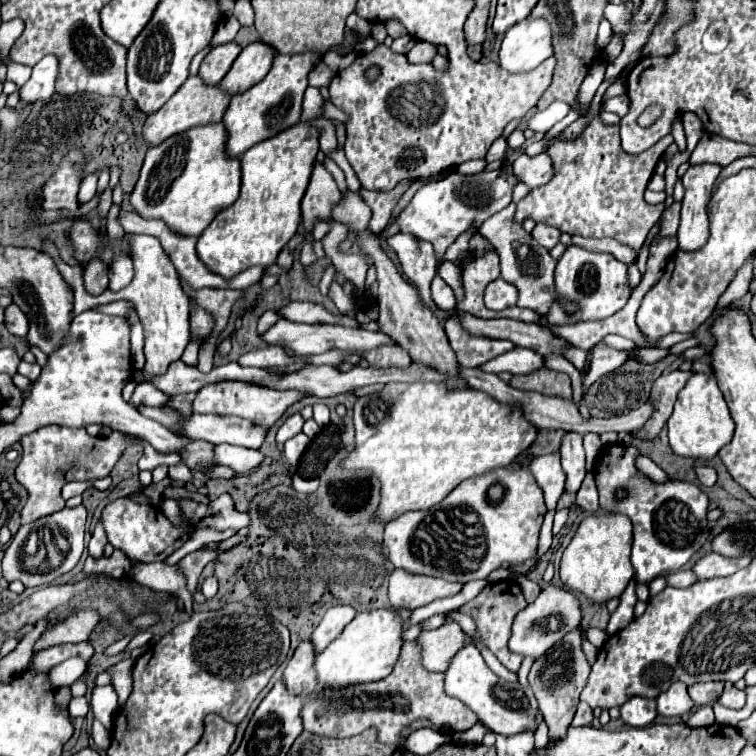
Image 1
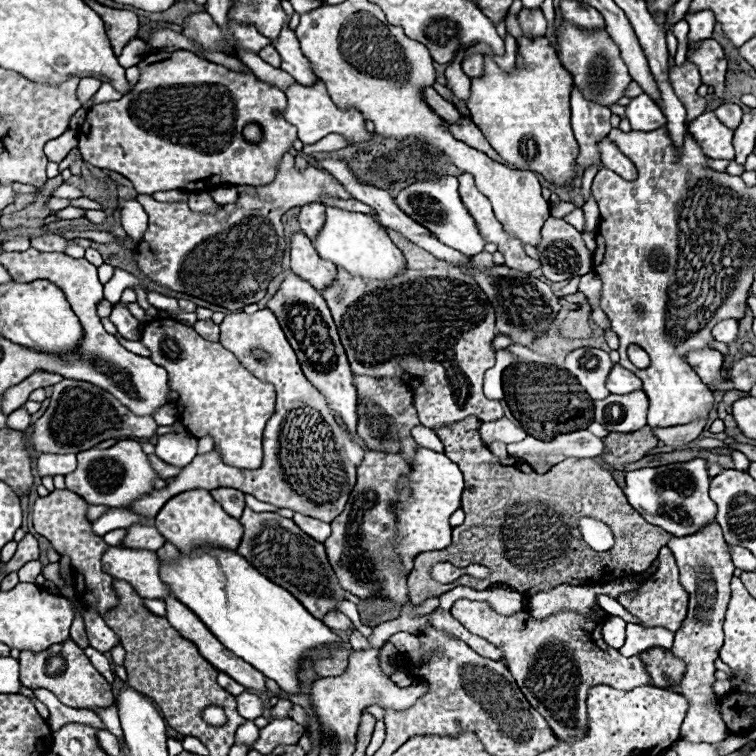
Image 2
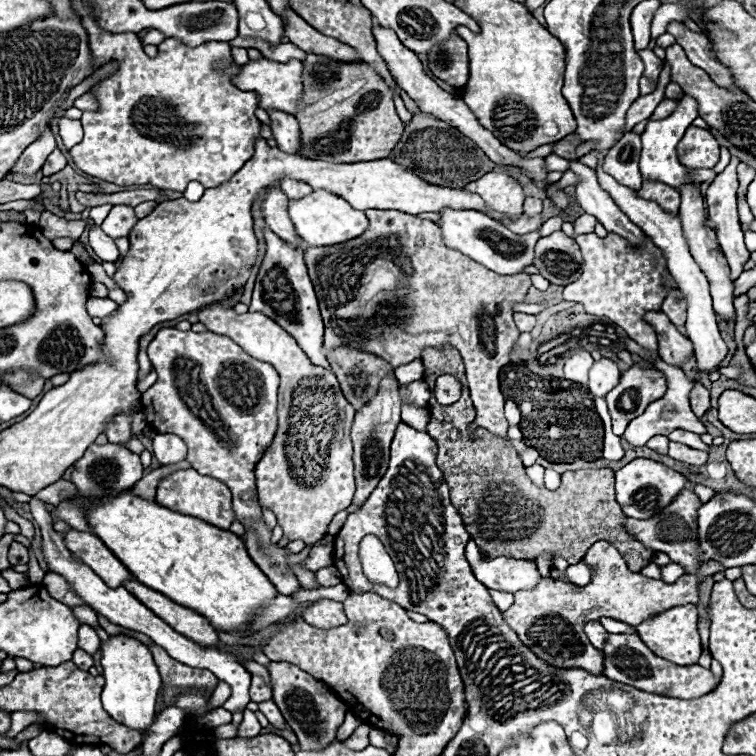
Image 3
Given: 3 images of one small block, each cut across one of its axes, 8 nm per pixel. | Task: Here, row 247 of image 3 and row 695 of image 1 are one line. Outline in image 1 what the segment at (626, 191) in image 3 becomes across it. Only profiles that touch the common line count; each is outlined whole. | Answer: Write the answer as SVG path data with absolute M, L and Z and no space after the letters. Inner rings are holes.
M674 682L666 692L656 696L656 704L662 716L684 716L694 706L682 682Z

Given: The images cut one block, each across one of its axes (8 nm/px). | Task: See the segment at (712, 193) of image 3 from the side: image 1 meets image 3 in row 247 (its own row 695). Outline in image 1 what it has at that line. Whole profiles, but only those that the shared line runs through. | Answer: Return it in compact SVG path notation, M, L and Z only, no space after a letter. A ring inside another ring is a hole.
M724 684L724 692L718 698L718 702L726 708L742 708L746 702L744 690L739 690L734 684Z

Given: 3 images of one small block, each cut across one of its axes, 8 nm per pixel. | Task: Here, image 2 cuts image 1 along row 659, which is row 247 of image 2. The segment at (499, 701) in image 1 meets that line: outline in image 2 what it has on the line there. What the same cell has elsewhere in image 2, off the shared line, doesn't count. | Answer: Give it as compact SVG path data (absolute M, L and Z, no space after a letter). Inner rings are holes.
M434 176L434 178L424 178L416 180L414 184L402 188L398 196L394 198L398 208L408 214L412 220L424 224L438 240L444 244L456 248L458 252L466 256L476 256L484 248L484 238L480 236L472 216L468 216L468 210L464 208L460 196L458 196L458 178L456 176Z

